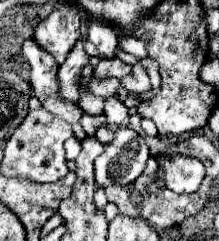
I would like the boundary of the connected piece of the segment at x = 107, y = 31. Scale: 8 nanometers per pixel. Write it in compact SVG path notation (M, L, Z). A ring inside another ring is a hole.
M96 22L90 24L88 40L90 40L90 42L100 50L100 54L106 56L106 58L112 58L116 46L118 46L118 36L116 36L116 32L114 32L112 28L102 26L102 24L96 24Z

